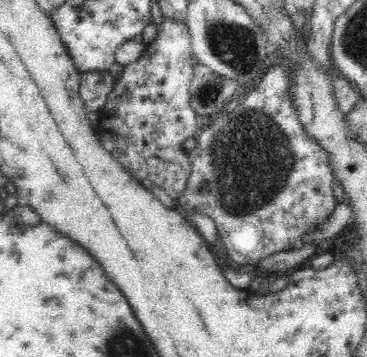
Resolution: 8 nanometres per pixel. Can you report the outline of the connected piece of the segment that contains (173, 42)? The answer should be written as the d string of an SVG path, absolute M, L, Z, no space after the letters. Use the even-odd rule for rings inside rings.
M159 19L158 25L154 42L145 47L138 60L123 68L122 75L115 81L104 106L93 118L100 134L99 142L108 153L140 183L149 180L153 186L158 186L176 201L186 190L192 174L192 160L188 149L193 145L201 127L191 108L191 84L195 65L190 62L193 50L187 25L170 19Z

